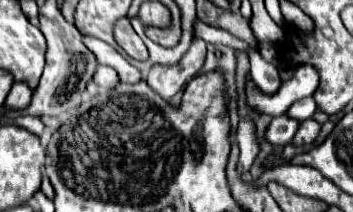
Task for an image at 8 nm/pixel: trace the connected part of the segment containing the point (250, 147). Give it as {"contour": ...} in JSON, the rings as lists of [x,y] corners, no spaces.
{"contour":[[[243,119],[239,123],[239,129],[237,129],[237,143],[239,143],[239,149],[241,149],[241,155],[239,155],[239,173],[247,173],[257,151],[259,151],[259,143],[255,141],[255,127],[249,119]]]}

